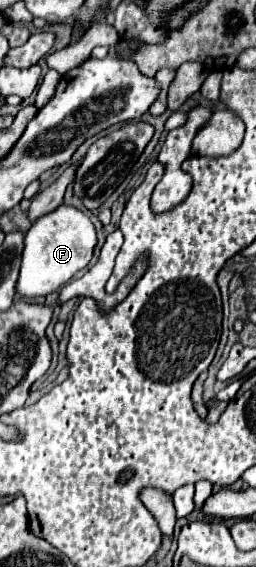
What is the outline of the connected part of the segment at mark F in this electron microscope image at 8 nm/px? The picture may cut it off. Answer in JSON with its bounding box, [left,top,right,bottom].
[16,206,96,300]

